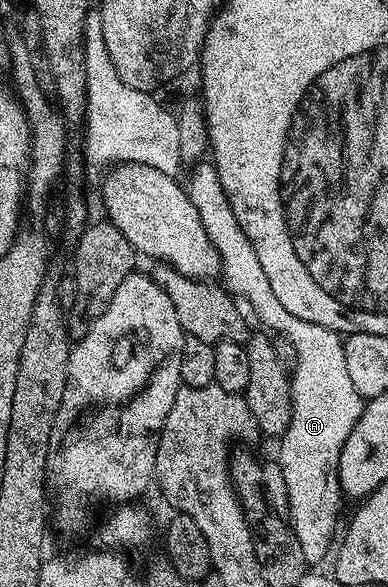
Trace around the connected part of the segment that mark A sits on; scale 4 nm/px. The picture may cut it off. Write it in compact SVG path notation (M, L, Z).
M199 160L191 170L193 174L187 180L187 192L195 211L199 211L199 220L203 223L203 231L207 231L207 239L211 239L215 251L219 251L220 280L224 288L234 298L246 297L254 315L266 325L262 326L274 334L286 336L295 347L297 365L291 370L289 382L293 410L291 423L279 441L279 460L283 483L287 483L287 520L295 531L295 539L299 539L299 547L303 547L306 566L317 567L328 553L330 556L339 533L337 520L341 517L343 502L339 455L343 443L347 443L347 435L351 435L351 427L359 423L366 398L361 397L359 391L355 391L355 383L351 383L342 334L307 323L307 319L295 319L295 315L291 315L291 311L275 299L275 291L271 291L271 283L267 283L267 275L259 264L259 255L255 255L251 239L243 235L243 227L239 227L239 219L235 219L235 211L231 211L229 197L223 191L223 183L219 183L219 171L212 160Z

